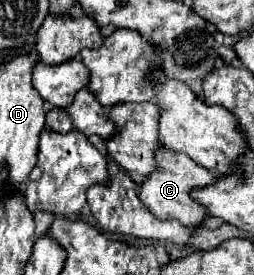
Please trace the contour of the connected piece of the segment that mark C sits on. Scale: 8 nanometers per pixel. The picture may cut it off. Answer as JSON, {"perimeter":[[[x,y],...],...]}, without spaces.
{"perimeter":[[[158,150],[156,160],[160,168],[148,176],[148,182],[140,184],[140,200],[144,202],[144,206],[150,208],[156,214],[156,218],[174,218],[174,220],[180,220],[184,226],[202,226],[204,220],[208,218],[208,210],[202,208],[200,202],[196,202],[190,196],[190,192],[214,184],[218,176],[198,166],[192,158],[180,152]]]}

